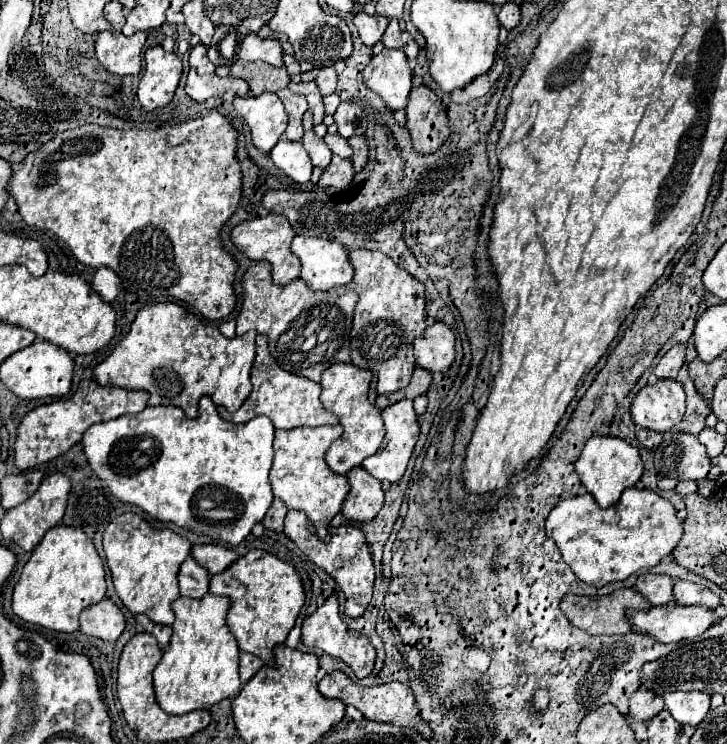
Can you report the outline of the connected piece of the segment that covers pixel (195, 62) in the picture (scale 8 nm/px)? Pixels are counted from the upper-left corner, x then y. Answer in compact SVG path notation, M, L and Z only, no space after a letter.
M198 43L192 51L190 51L190 67L194 67L200 75L204 73L212 73L214 67L206 55L206 47L202 43Z

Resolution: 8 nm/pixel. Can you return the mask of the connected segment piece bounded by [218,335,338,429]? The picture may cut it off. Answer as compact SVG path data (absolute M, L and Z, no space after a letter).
M264 335L256 337L256 359L252 365L250 379L252 379L254 389L252 389L250 397L246 399L246 403L234 413L226 411L224 407L218 407L220 417L224 417L226 421L232 421L232 423L248 423L250 419L254 419L258 415L266 415L266 417L270 417L270 421L274 423L276 429L294 429L294 427L304 427L304 425L318 427L318 425L336 425L338 423L338 417L334 413L326 411L320 403L320 393L322 393L320 383L314 383L310 379L304 379L304 377L298 377L294 373L280 369L268 353L268 337L264 337Z

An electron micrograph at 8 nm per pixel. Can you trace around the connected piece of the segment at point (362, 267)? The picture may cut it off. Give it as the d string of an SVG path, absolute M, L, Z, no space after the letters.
M356 249L350 251L350 261L354 265L354 279L344 289L352 289L360 297L350 333L352 363L378 375L378 393L400 391L410 383L414 373L412 343L422 337L426 329L424 285L380 251Z

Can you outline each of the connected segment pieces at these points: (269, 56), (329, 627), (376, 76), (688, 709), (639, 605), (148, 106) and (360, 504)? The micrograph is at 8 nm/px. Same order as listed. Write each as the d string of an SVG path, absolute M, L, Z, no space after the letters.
M244 33L238 41L236 59L246 61L266 61L272 67L280 67L282 63L282 45L278 39L262 39L256 33Z
M336 595L328 597L326 603L322 607L318 607L310 617L304 619L302 623L302 643L308 645L308 647L318 647L322 649L324 653L328 653L330 657L336 657L336 659L342 659L358 679L364 679L370 675L372 667L374 667L374 659L376 659L376 651L370 643L370 639L362 633L352 633L346 623L342 621L340 617L340 611L338 611L338 599Z
M384 49L374 55L364 69L364 83L378 93L392 111L406 109L412 87L412 71L400 49Z
M700 691L664 693L666 709L678 723L698 725L710 711L710 697Z
M618 589L610 595L604 597L578 597L578 595L566 595L560 603L560 609L564 611L564 615L568 617L570 623L574 623L576 627L584 629L590 635L616 635L616 633L630 633L632 625L626 617L628 609L650 609L650 601L646 597L642 597L638 591L634 589Z
M152 47L152 49L146 49L144 61L146 61L146 71L138 85L138 99L146 111L152 111L152 109L164 107L172 101L180 75L182 75L182 59L176 53L166 53L162 47Z
M362 467L352 469L346 479L350 483L350 493L342 505L344 517L358 523L374 519L384 505L384 491L380 481L368 475Z

